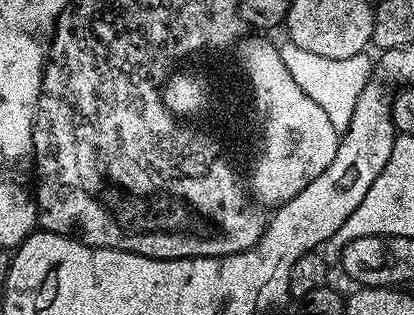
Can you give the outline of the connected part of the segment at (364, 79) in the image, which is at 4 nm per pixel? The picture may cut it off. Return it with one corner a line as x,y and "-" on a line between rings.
288,39
282,40
279,45
284,66
291,73
291,79
295,79
311,99
331,119
331,127
335,127
338,135
344,133
345,128
349,126
351,114
355,111
355,103
359,103
359,95
363,95
363,87
371,80
371,74
374,72
375,65
368,52
359,55
351,55
351,59
326,59
324,55
314,55
311,51
303,51
303,47
295,47

